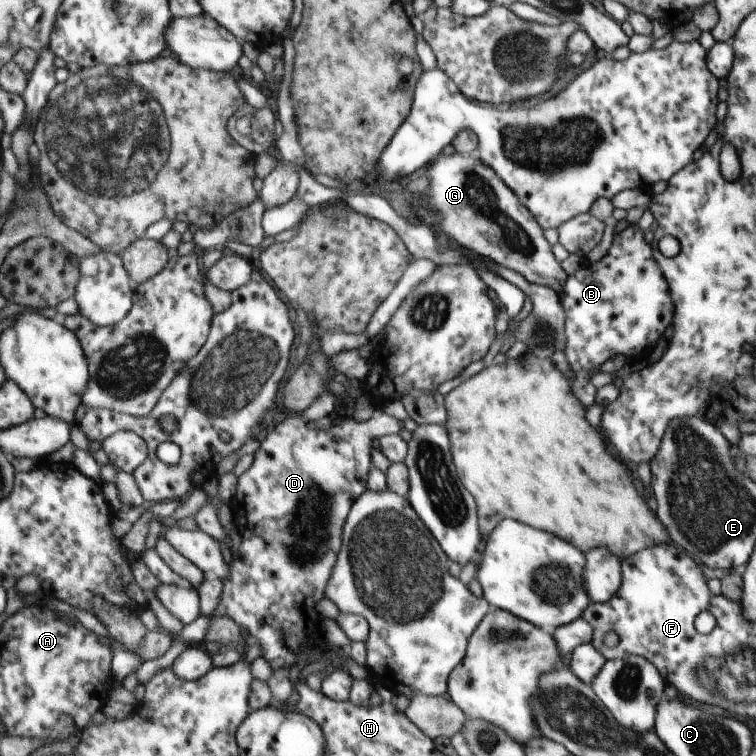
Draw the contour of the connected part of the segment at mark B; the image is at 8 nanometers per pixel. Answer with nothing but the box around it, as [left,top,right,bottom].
[558,225,673,408]

